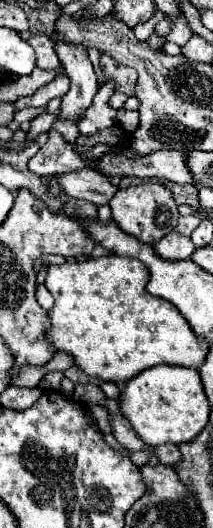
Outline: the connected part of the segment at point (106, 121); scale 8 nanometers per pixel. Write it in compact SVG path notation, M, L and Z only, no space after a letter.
M106 82L98 88L98 94L92 100L92 106L88 108L88 114L82 116L82 120L78 122L78 130L80 134L88 136L106 128L116 126L118 118L116 118L116 110L108 106L108 98L114 94L114 82Z

